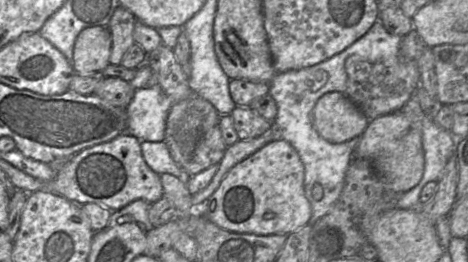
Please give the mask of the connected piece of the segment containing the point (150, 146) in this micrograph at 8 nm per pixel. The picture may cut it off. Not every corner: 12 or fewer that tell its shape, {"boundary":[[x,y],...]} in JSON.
{"boundary":[[142,141],[146,164],[154,172],[182,181],[189,175],[171,157],[164,141]]}

